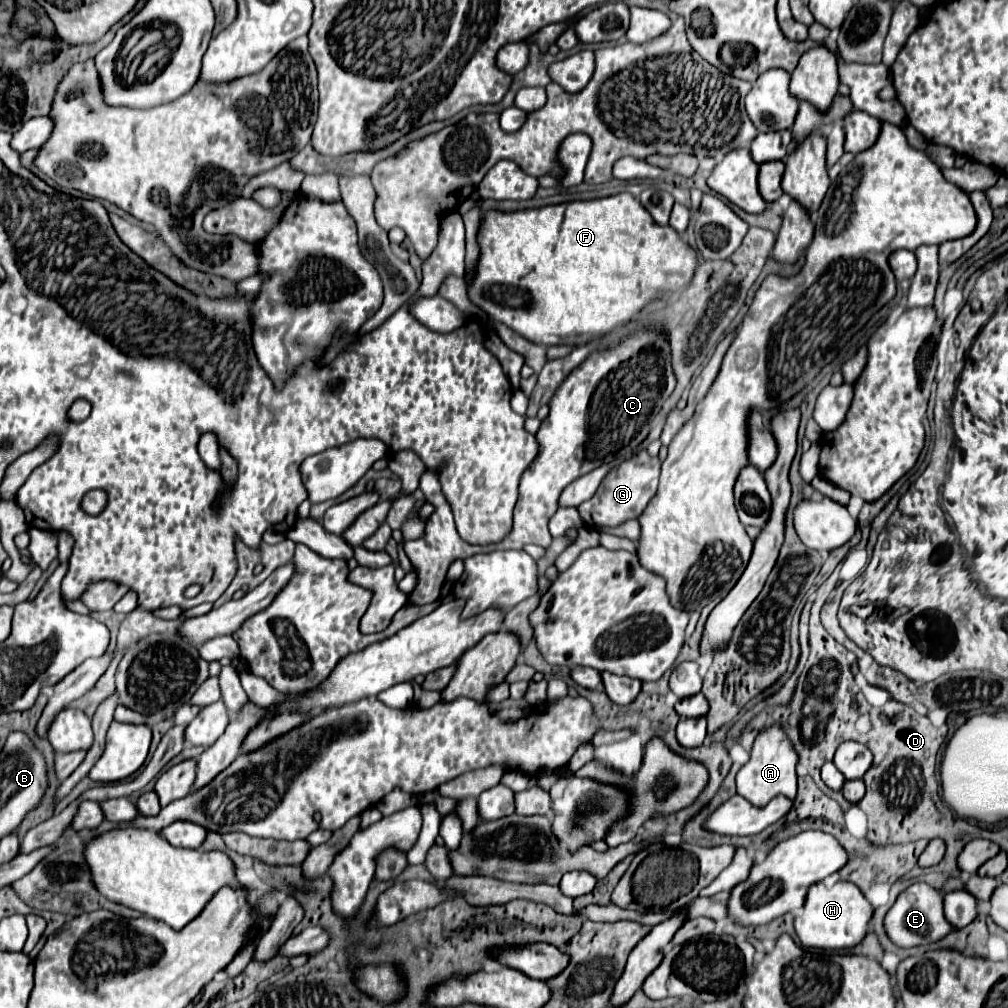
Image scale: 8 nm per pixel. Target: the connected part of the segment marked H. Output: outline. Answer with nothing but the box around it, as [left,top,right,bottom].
[794,882,872,950]

